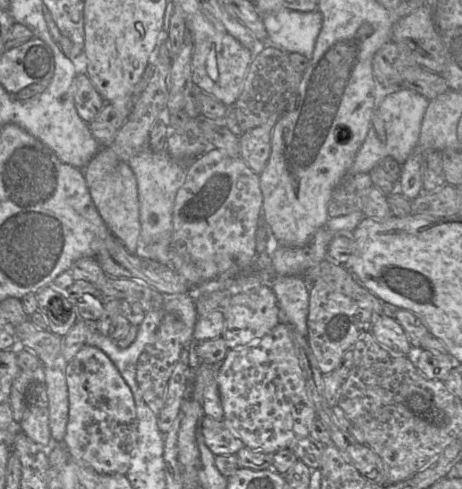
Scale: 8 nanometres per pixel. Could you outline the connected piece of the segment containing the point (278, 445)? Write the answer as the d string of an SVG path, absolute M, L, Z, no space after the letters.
M280 322L261 339L244 347L229 350L217 367L217 384L224 421L245 447L269 454L290 449L311 470L320 470L325 446L314 436L316 412L307 393L305 376L295 351L289 324Z

